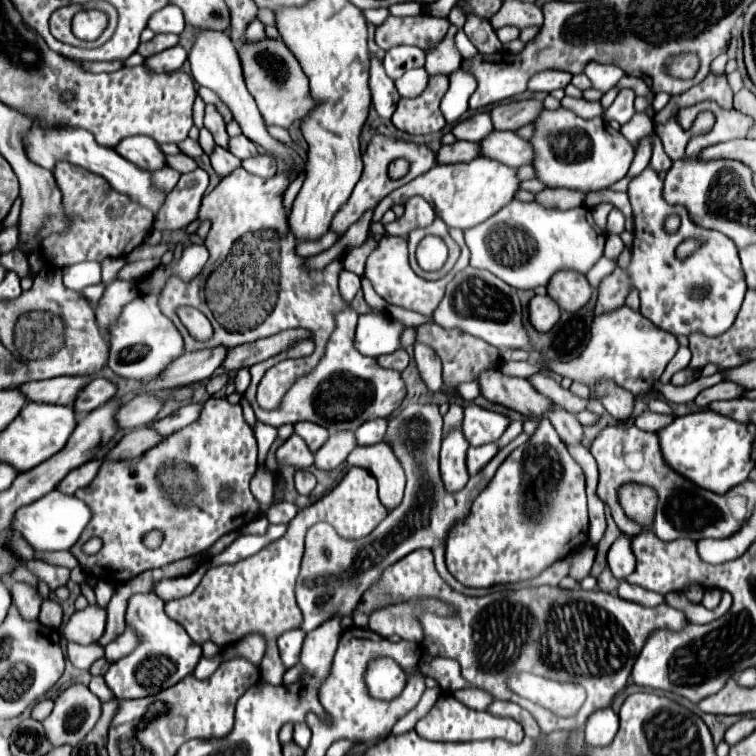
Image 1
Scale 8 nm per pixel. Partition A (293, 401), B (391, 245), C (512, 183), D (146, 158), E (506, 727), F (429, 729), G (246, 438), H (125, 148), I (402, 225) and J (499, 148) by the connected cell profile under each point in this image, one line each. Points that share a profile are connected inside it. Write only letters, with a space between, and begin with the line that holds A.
A
B
C
D H
E F
G
I
J

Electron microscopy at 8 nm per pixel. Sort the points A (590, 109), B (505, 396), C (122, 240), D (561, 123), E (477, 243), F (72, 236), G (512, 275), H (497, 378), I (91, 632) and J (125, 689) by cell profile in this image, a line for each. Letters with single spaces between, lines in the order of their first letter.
A
B H
C F
D
E G
I
J

